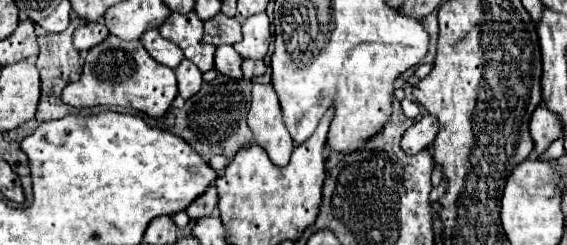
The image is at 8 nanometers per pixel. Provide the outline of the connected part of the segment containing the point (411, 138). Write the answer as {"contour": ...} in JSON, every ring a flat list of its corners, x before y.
{"contour":[[424,115,420,121,416,121,412,127,406,129,400,147,402,151,406,151,406,155,416,155,428,149,428,145,432,145,436,133,438,133,438,121,432,115]]}

